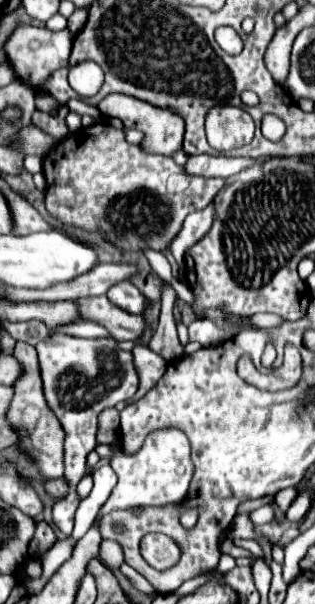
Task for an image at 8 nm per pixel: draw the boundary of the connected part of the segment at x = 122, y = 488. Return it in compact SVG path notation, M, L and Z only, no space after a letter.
M162 429L146 437L142 449L134 455L126 455L118 441L114 441L116 453L110 461L112 469L118 475L118 483L112 489L112 495L100 509L100 515L106 515L114 509L126 509L134 505L166 505L180 501L186 495L186 489L192 479L192 461L190 461L190 443L182 431Z

